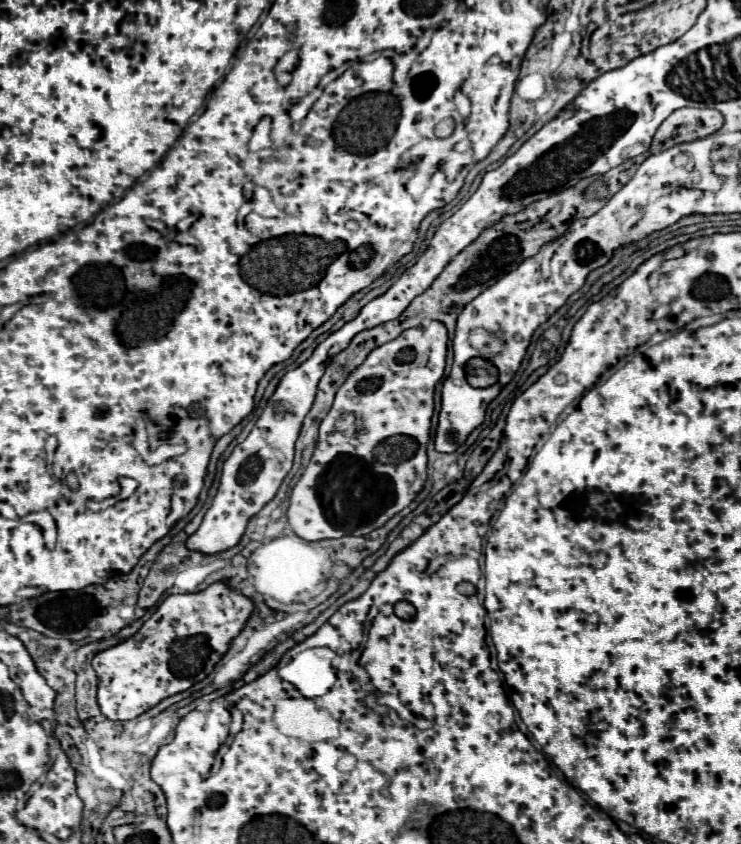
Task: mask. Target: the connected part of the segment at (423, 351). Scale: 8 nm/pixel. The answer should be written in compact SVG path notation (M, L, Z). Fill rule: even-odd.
M430 322L430 326L426 326L426 328L404 330L396 340L386 342L386 344L378 346L376 350L372 350L368 354L368 358L364 360L364 364L360 364L346 378L346 382L338 388L334 404L332 404L328 416L320 424L320 438L316 442L316 450L312 454L312 460L306 466L302 478L298 480L298 484L292 488L292 494L290 494L290 506L288 506L286 516L288 516L288 524L292 526L292 530L300 538L324 540L324 538L340 538L346 534L356 534L356 536L368 534L368 532L384 526L394 514L398 514L402 508L406 508L416 498L416 494L424 488L424 482L426 482L426 444L430 440L430 418L432 418L432 410L434 410L432 408L434 406L434 386L444 376L446 342L448 342L448 332L446 332L444 324L440 324L440 322ZM346 410L352 414L360 414L364 418L362 426L364 426L366 434L346 438L334 430L334 420ZM338 454L352 454L352 456L364 460L364 466L366 466L364 468L364 482L374 482L374 504L370 502L372 498L368 498L366 508L364 508L364 504L362 504L362 508L358 508L358 516L354 516L356 518L354 526L346 526L346 528L336 528L326 520L324 510L322 510L318 496L316 496L318 476L324 472L324 468Z

